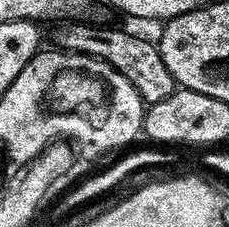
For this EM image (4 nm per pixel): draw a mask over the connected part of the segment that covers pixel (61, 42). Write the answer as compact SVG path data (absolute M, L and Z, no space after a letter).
M86 20L59 25L62 27L55 32L53 45L60 50L96 56L112 64L112 68L116 68L124 76L128 76L128 80L132 80L132 84L140 92L143 103L159 102L172 96L172 92L176 89L174 77L172 72L168 72L157 45L151 39L149 42L138 34L129 34L126 30L113 30L110 26L90 25L94 24Z

